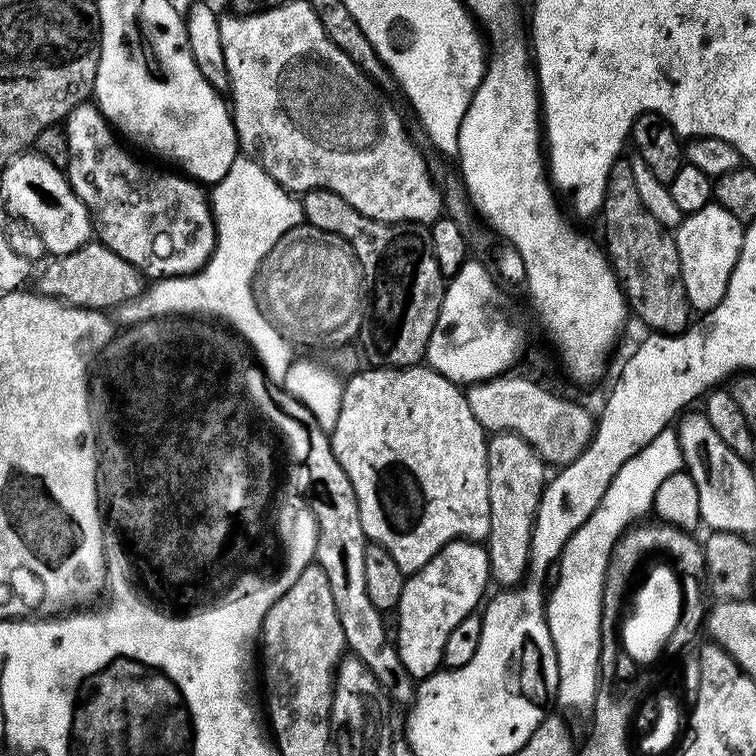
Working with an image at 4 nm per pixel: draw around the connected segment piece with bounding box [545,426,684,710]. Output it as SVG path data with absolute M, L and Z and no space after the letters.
M671 427L661 428L664 429L657 436L655 433L643 448L635 449L629 455L622 470L614 474L614 482L606 486L606 494L602 494L602 502L598 502L594 514L574 530L560 555L558 582L552 585L545 599L545 616L558 658L555 699L564 708L588 710L595 702L602 671L600 623L603 622L604 586L620 538L637 522L643 521L647 512L653 511L658 486L662 486L670 474L684 468L679 435L668 429Z

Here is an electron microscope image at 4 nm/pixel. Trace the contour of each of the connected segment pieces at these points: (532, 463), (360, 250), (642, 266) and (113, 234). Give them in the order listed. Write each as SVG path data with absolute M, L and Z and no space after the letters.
M497 432L488 441L486 470L490 486L490 530L488 571L501 589L513 587L525 579L530 562L530 538L546 483L543 458L525 440L513 432Z
M325 188L303 193L302 203L305 221L318 230L346 238L360 263L366 289L366 315L358 325L358 341L364 347L363 359L368 359L369 365L378 368L410 368L419 365L427 357L430 334L434 334L446 287L446 278L440 272L438 258L434 258L428 228L411 222L387 224L384 220L375 220L354 210L346 198Z
M627 159L617 160L610 170L610 178L604 191L604 240L606 255L612 261L612 269L624 289L631 315L656 334L678 336L687 332L694 316L692 304L686 298L686 286L682 286L682 266L678 262L678 246L675 235L662 226L646 210L638 186L634 183L632 165Z
M95 103L78 105L62 127L70 146L66 175L92 216L95 239L148 278L179 278L199 272L216 248L209 193L179 171L163 172L131 156Z

